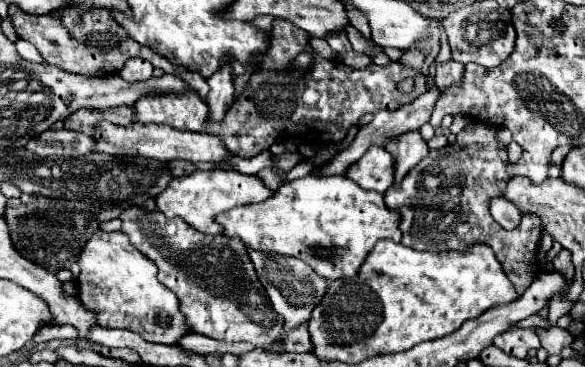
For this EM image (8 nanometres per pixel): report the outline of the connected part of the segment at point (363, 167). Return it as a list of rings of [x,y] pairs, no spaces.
[[[373,145],[355,165],[347,169],[345,175],[363,189],[375,189],[379,193],[385,193],[387,187],[393,185],[395,159],[385,147]]]

